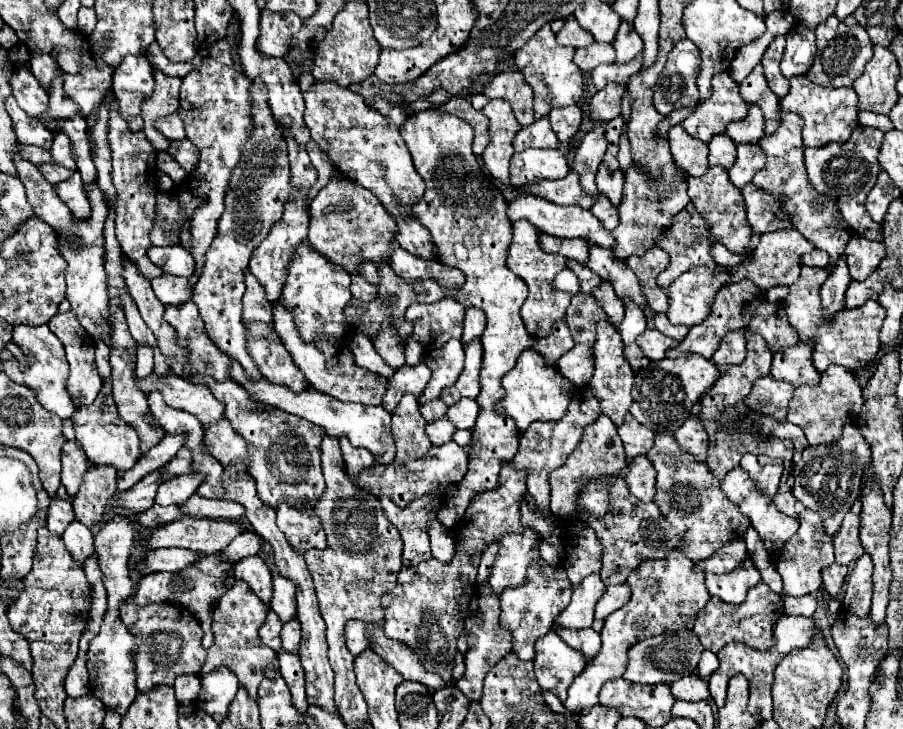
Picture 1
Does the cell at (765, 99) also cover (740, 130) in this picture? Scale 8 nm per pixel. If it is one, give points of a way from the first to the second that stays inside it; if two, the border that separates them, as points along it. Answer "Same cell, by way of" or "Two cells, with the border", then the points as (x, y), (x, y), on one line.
Two cells, with the border (749, 104), (758, 106), (763, 111), (765, 117), (764, 136)

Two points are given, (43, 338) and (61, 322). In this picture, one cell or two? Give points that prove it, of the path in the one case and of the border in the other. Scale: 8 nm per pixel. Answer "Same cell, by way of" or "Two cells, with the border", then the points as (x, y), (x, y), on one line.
Two cells, with the border (47, 324), (50, 331), (64, 344), (66, 359), (69, 363), (67, 390), (77, 408)

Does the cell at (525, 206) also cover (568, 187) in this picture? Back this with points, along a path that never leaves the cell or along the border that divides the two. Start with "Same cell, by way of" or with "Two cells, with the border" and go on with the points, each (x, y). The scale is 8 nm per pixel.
Two cells, with the border (531, 194), (552, 201), (556, 205), (577, 205), (582, 207), (582, 209), (591, 210)

